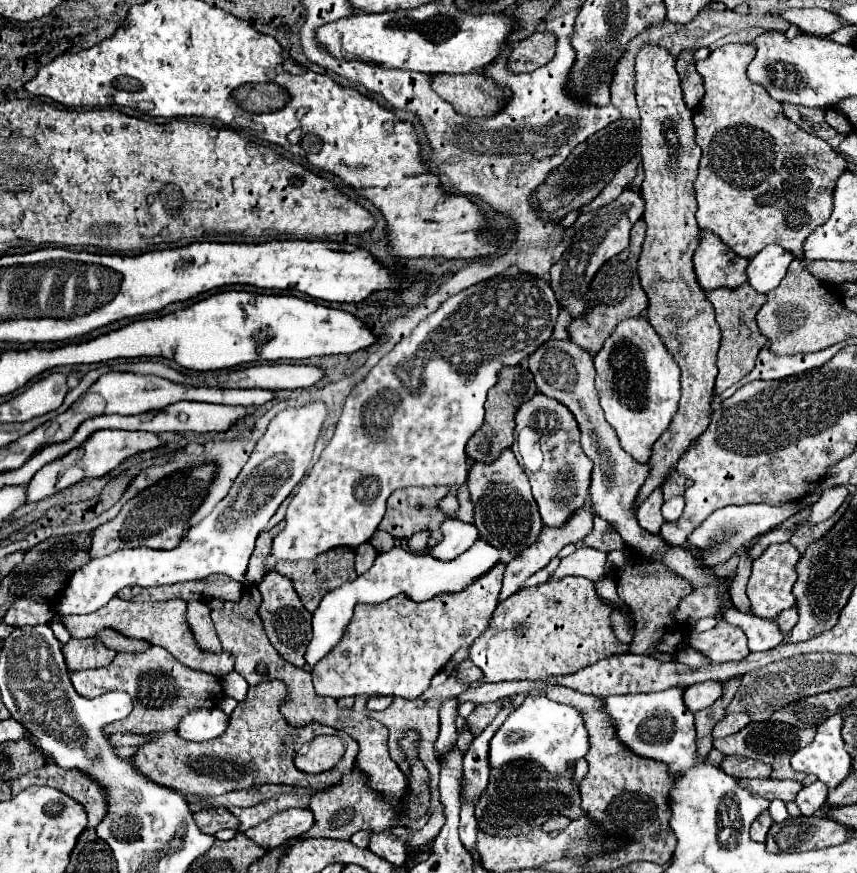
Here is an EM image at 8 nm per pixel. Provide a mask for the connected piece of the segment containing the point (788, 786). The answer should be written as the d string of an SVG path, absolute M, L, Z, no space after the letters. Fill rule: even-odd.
M741 778L739 782L747 790L751 790L751 794L763 796L767 800L781 798L785 802L795 800L797 792L803 788L799 782L793 782L793 780L747 780L747 778Z

